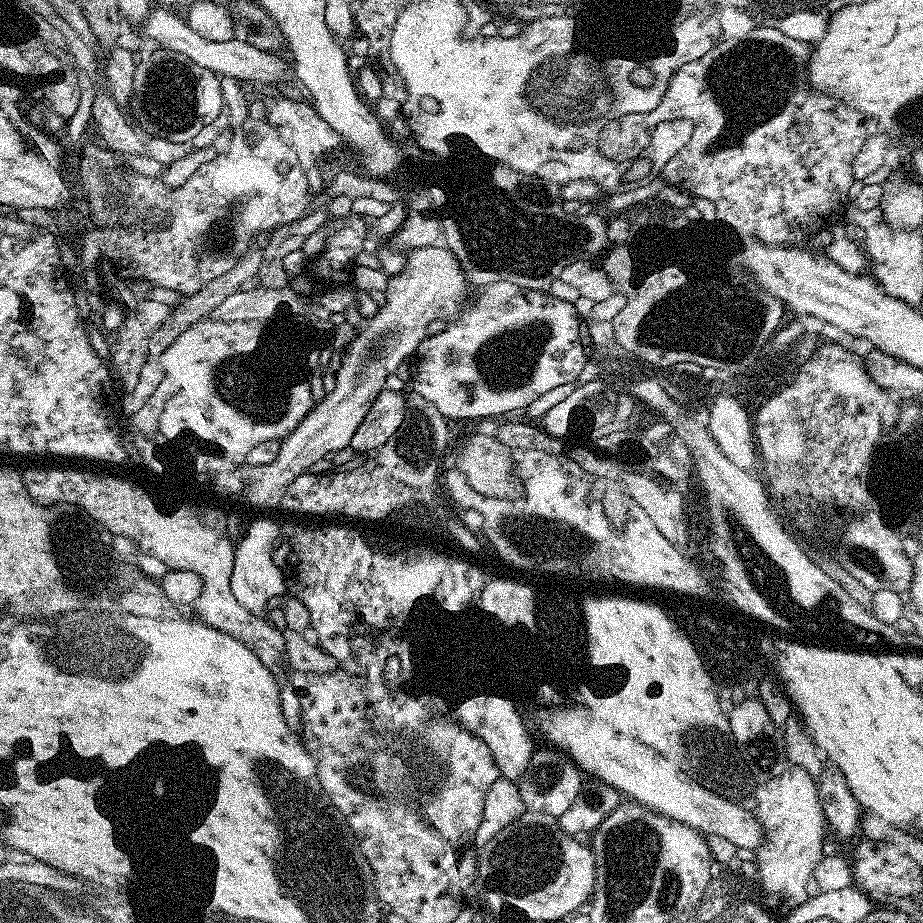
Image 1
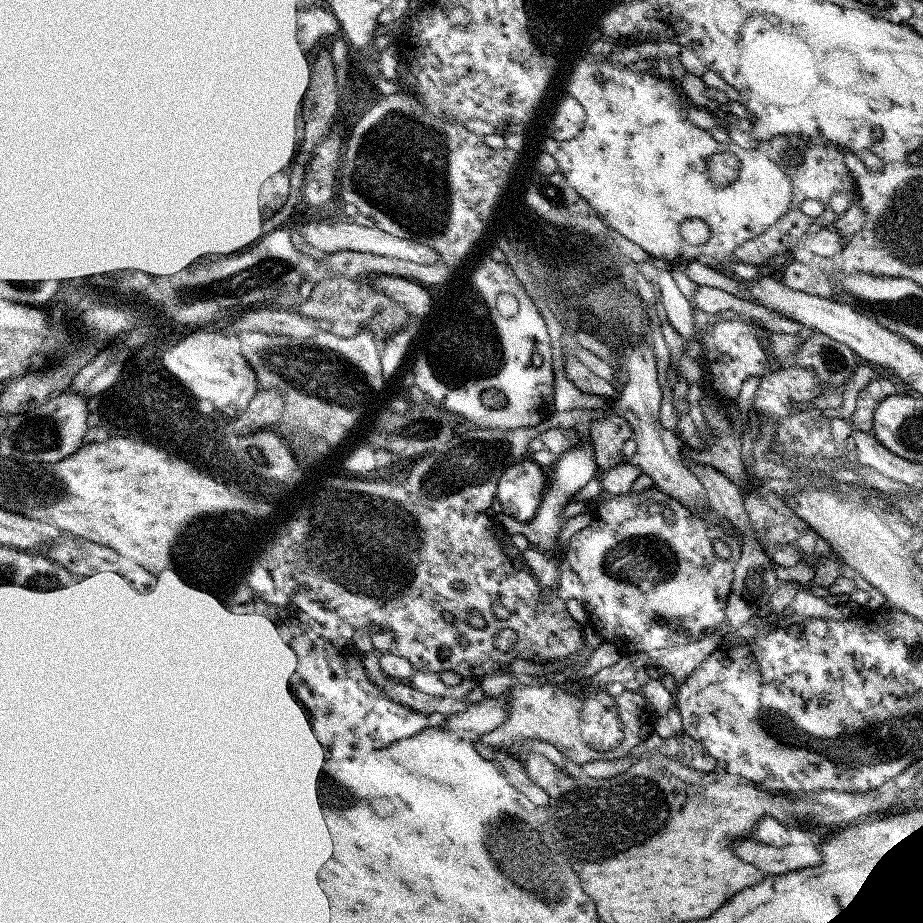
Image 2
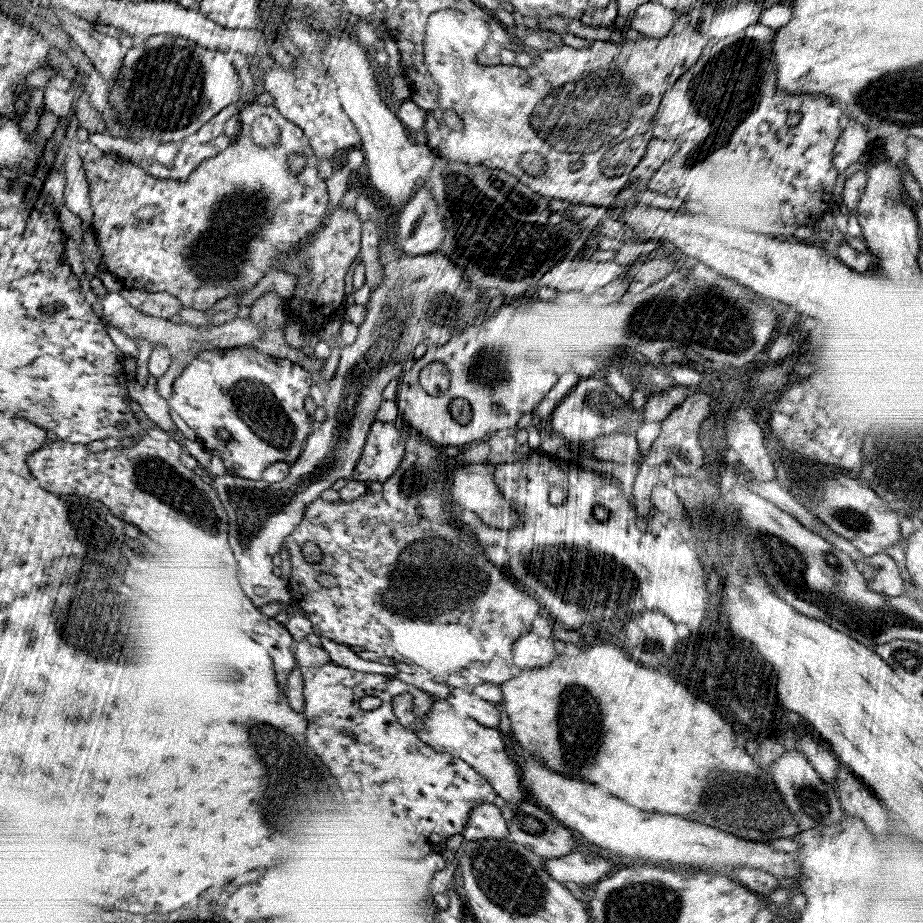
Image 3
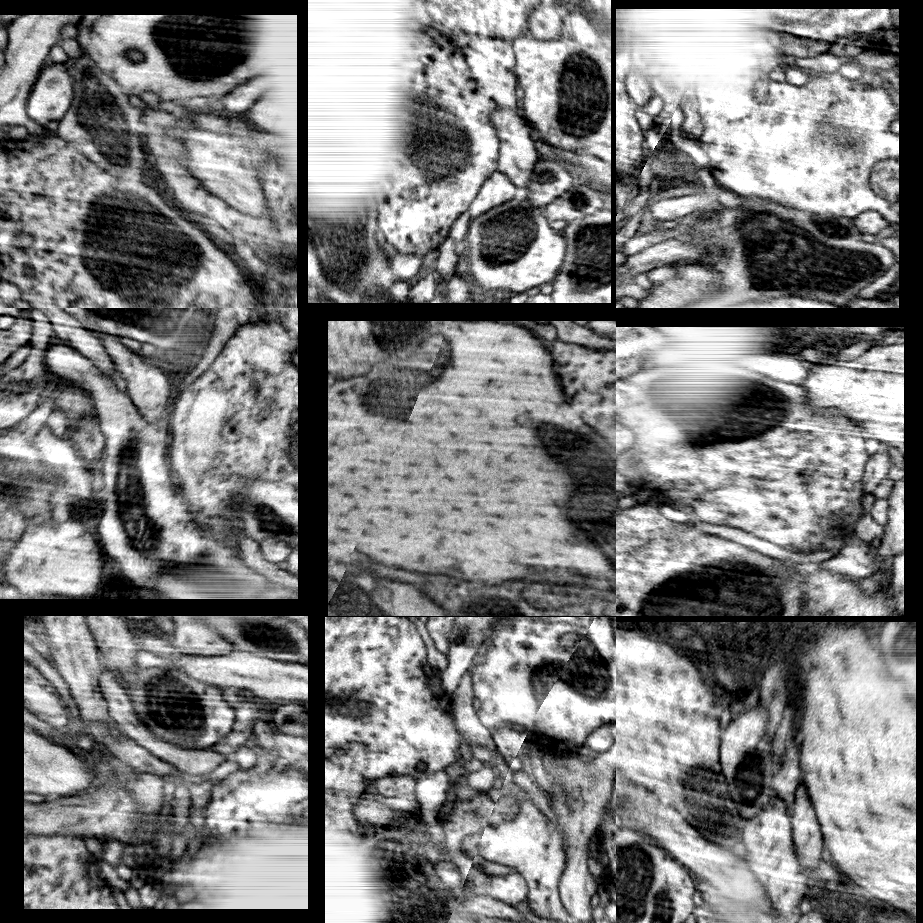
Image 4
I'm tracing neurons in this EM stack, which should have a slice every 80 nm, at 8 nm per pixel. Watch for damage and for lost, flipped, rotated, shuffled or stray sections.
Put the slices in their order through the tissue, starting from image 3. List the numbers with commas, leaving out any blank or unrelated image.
3, 1, 4, 2

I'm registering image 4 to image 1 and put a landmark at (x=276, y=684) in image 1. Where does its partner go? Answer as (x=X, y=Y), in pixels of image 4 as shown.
(x=542, y=357)

